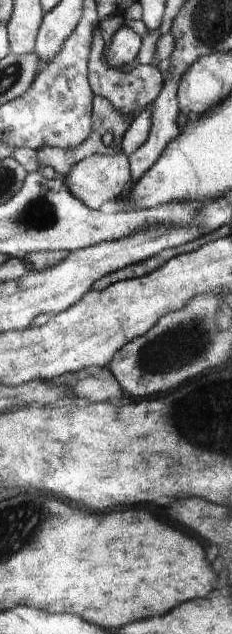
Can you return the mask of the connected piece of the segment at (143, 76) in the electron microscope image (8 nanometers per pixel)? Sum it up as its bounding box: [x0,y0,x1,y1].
[89,28,163,117]

